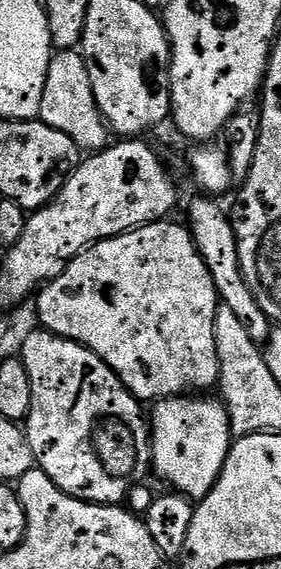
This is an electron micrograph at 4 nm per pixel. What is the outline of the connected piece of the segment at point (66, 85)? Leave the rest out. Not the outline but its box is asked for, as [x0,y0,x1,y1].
[42,50,108,152]

